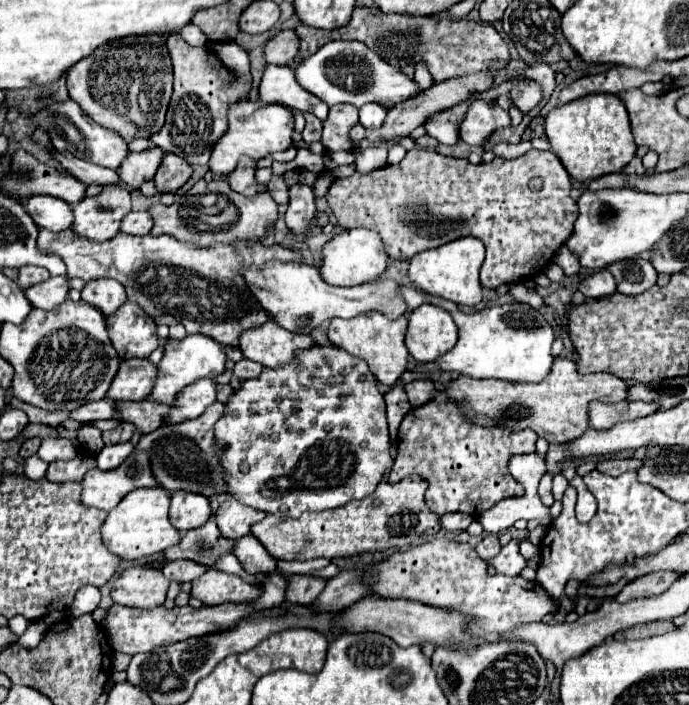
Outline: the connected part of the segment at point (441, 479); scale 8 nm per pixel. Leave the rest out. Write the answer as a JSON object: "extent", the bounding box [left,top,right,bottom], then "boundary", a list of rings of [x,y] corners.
{"extent":[387,391,537,517],"boundary":[[[437,391],[435,397],[431,401],[427,401],[425,405],[413,407],[401,421],[399,427],[399,437],[397,437],[397,459],[395,465],[387,477],[389,483],[397,483],[401,479],[405,479],[407,475],[419,475],[423,477],[429,487],[427,487],[427,507],[437,513],[469,513],[471,517],[479,517],[479,513],[487,511],[493,503],[497,503],[503,497],[521,497],[525,493],[525,489],[521,487],[521,483],[517,483],[509,469],[507,469],[507,461],[511,455],[521,455],[521,453],[535,453],[535,441],[537,441],[537,433],[531,429],[523,429],[523,431],[507,431],[501,427],[493,427],[493,429],[485,429],[479,425],[471,425],[463,419],[463,415],[459,413],[457,405],[451,403],[451,399],[447,399],[445,393]]]}

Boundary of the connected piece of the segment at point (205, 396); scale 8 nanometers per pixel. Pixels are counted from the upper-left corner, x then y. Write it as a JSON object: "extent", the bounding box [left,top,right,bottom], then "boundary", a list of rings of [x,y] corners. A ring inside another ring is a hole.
{"extent":[165,379,217,423],"boundary":[[[201,379],[199,383],[193,383],[179,393],[177,401],[173,403],[173,409],[165,415],[165,421],[181,423],[187,419],[197,419],[215,401],[217,401],[217,383],[213,379]]]}

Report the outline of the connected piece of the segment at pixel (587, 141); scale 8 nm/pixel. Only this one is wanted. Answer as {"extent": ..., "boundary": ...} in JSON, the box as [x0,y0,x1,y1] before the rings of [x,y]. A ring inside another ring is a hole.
{"extent":[545,93,637,183],"boundary":[[[607,93],[587,95],[555,107],[545,119],[545,133],[551,143],[551,151],[561,159],[567,173],[579,183],[589,183],[601,175],[623,171],[623,167],[635,157],[637,149],[623,101],[617,95]]]}

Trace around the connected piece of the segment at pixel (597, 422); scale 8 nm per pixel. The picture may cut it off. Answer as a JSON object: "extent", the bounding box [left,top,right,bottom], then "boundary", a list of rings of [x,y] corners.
{"extent":[589,401,657,429],"boundary":[[[595,401],[589,407],[589,425],[595,429],[609,429],[619,421],[631,421],[631,419],[647,417],[653,411],[657,411],[655,403],[643,403],[643,401],[601,403],[601,401]]]}

